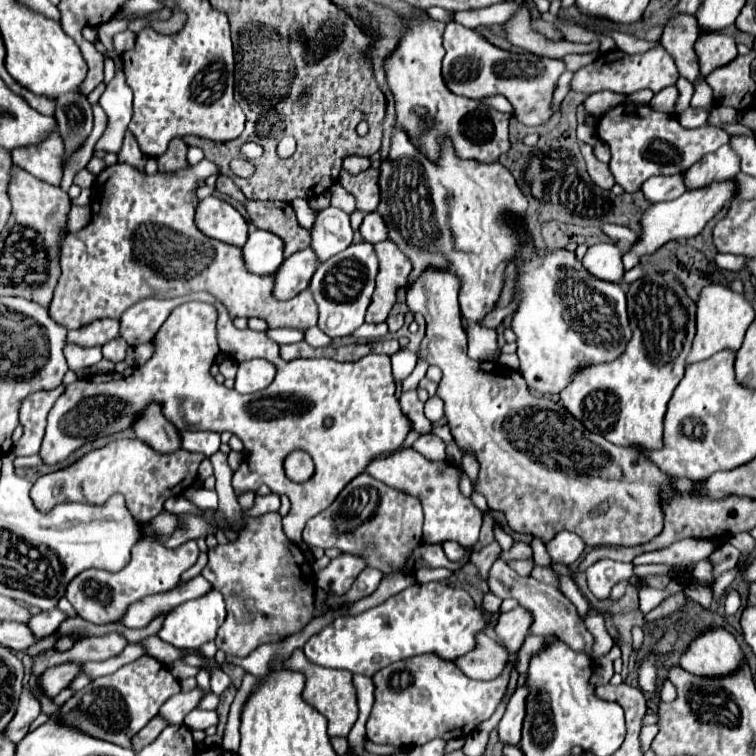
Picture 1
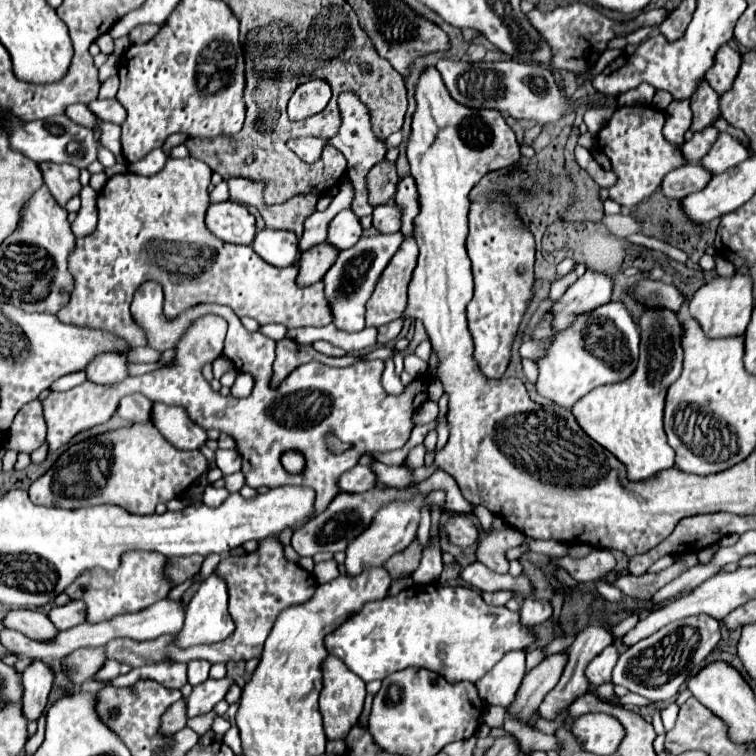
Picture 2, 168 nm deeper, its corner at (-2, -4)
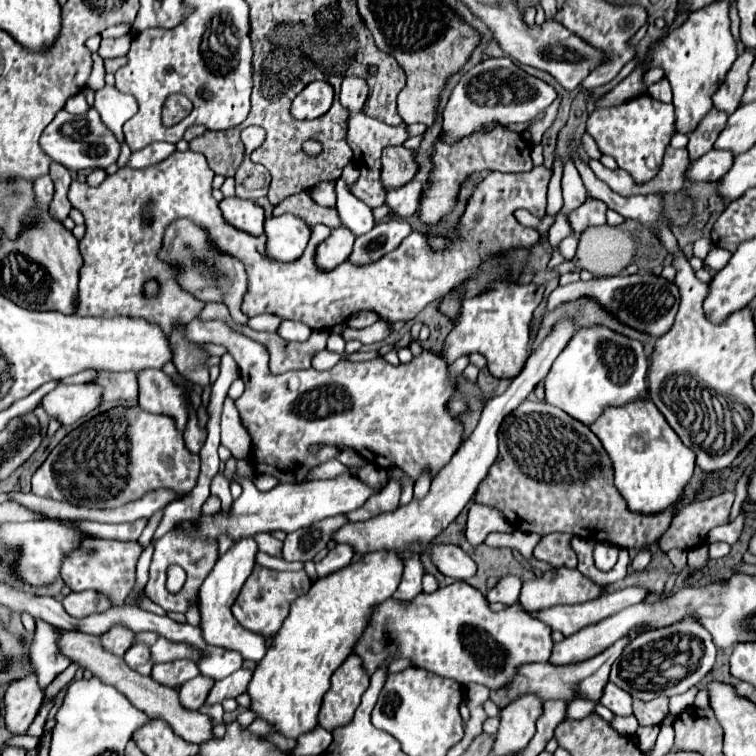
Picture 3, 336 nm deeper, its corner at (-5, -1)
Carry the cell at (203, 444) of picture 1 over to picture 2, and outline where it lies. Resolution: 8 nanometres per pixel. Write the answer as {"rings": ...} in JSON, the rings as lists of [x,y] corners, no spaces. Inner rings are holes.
{"rings":[[[155,404],[157,410],[153,410],[153,418],[157,418],[157,430],[163,434],[165,440],[169,440],[179,450],[199,450],[207,442],[207,432],[193,424],[185,410],[179,406],[165,406]]]}

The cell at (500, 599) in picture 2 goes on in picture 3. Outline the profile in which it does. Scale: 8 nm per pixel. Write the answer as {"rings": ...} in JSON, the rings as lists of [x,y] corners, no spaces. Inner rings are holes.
{"rings":[[[504,575],[500,577],[500,581],[496,583],[494,589],[488,591],[486,599],[490,603],[502,603],[502,605],[514,605],[518,601],[518,595],[520,595],[520,587],[522,587],[522,581],[520,577],[516,575]]]}

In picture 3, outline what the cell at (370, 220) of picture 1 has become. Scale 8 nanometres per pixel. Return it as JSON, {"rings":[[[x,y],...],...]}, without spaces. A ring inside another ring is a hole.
{"rings":[[[410,181],[404,187],[392,189],[388,193],[386,203],[390,205],[390,209],[392,209],[394,215],[406,219],[406,217],[410,217],[412,213],[418,211],[422,191],[424,191],[424,181]]]}

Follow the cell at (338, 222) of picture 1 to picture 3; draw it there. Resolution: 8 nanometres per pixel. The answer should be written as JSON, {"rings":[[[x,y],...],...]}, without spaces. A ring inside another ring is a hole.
{"rings":[[[342,179],[336,181],[336,195],[338,195],[336,209],[340,213],[342,225],[348,227],[356,237],[368,233],[376,225],[372,209],[364,201],[350,195],[350,191],[346,189],[346,183]]]}

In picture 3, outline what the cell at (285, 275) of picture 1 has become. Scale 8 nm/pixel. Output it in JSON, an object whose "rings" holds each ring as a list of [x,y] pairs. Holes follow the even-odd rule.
{"rings":[[[336,227],[332,229],[332,233],[318,245],[316,251],[316,265],[322,271],[328,271],[336,265],[340,265],[342,261],[346,261],[352,253],[352,245],[354,245],[354,235],[350,229],[346,227]]]}

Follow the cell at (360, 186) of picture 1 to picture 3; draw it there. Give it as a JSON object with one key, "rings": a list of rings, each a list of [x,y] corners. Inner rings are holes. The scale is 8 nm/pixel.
{"rings":[[[386,147],[382,151],[382,175],[388,189],[402,187],[418,173],[416,151],[406,147]]]}

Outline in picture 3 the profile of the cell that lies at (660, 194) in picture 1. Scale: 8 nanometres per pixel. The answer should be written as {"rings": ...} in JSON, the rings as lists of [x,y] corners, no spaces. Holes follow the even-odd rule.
{"rings":[[[712,149],[688,167],[686,177],[692,181],[720,181],[732,167],[732,161],[734,161],[732,151]]]}

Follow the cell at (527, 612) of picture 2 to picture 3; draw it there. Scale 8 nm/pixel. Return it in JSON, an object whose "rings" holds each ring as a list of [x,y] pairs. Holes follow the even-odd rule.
{"rings":[[[558,567],[542,573],[536,579],[524,581],[520,603],[528,611],[540,611],[554,605],[576,605],[598,599],[606,591],[606,585],[594,583],[578,569]]]}

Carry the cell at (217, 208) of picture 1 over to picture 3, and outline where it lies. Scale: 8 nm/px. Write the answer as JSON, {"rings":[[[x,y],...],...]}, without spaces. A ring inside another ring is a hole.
{"rings":[[[230,197],[220,201],[220,211],[228,223],[242,231],[250,231],[250,235],[264,233],[264,209],[258,203]]]}

